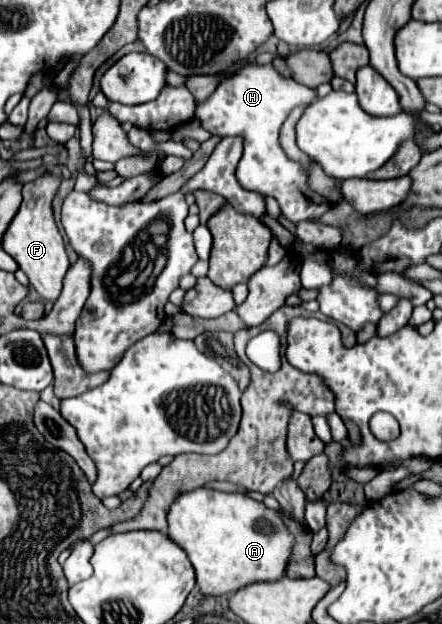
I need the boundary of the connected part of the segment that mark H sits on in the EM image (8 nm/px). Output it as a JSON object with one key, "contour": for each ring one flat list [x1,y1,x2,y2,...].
{"contour":[[243,65,237,77,221,81,211,99,199,105,195,117,201,119,201,127,219,137,243,137,243,157,236,169,236,178,247,191,273,195,281,207,281,213,297,223,301,219,317,219,329,211,329,197,311,191,309,167,293,161,285,155,279,143,279,129,295,107,307,107,317,99,317,91,299,85,293,79,283,77,273,65]]}

